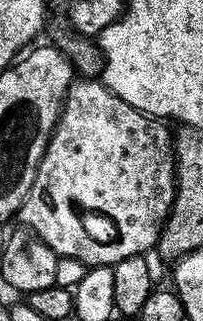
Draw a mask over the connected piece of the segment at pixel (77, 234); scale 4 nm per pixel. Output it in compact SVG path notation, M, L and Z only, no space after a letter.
M97 78L83 79L71 83L65 101L62 102L62 114L58 116L58 123L54 126L54 135L46 147L44 157L36 169L36 181L32 189L28 189L28 197L24 197L22 207L16 216L17 222L25 230L34 231L48 249L52 249L59 257L76 257L76 261L84 261L87 268L109 267L124 257L133 255L146 255L157 244L158 236L162 233L162 227L166 224L166 218L170 216L170 206L174 203L174 188L176 186L176 139L165 122L155 119L152 115L144 114L140 109L128 105L116 93L106 88L105 83Z

